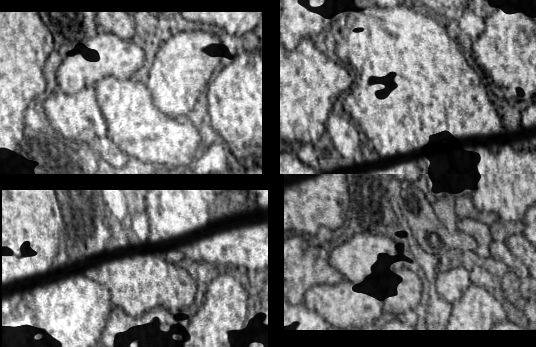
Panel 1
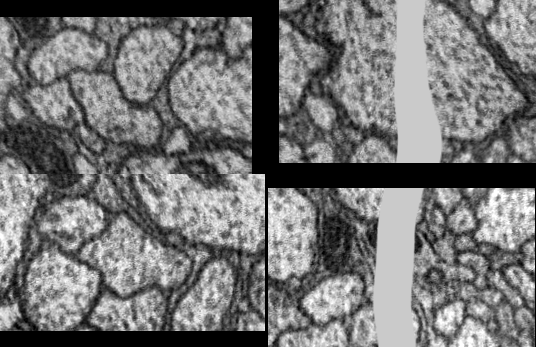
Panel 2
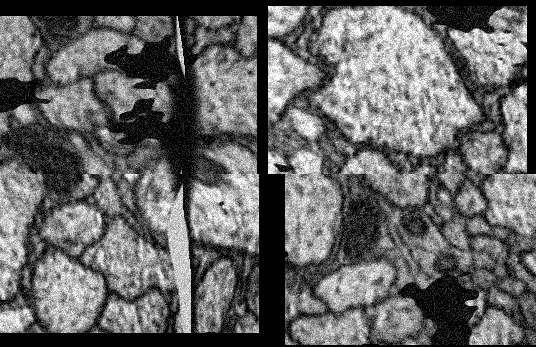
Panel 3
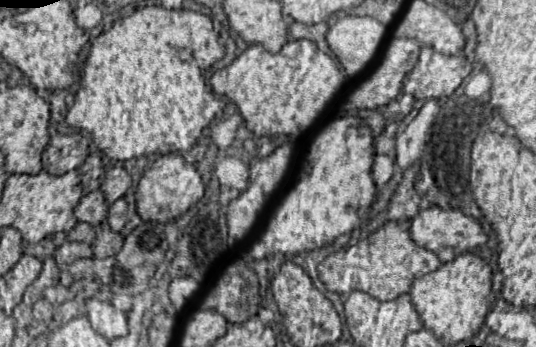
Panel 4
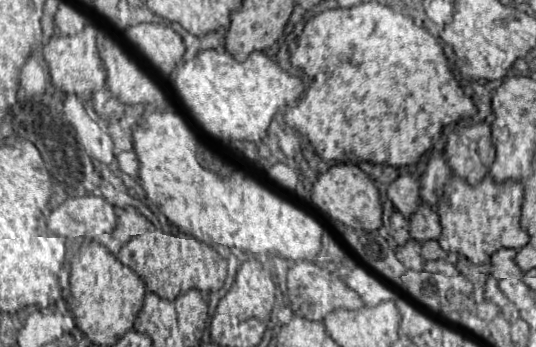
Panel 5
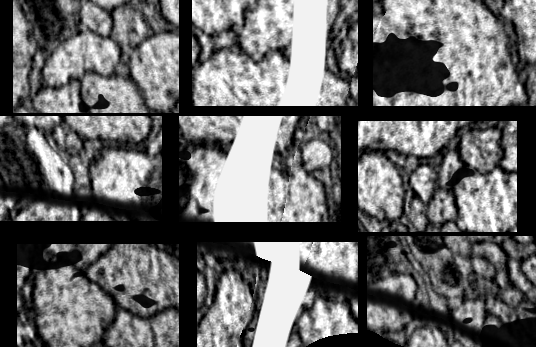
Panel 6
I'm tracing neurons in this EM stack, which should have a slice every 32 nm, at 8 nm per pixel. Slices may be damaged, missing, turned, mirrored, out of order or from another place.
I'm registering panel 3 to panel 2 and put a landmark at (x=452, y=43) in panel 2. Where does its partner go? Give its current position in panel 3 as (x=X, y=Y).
(x=418, y=53)

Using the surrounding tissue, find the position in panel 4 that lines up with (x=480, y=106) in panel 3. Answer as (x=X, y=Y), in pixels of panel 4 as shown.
(x=68, y=109)

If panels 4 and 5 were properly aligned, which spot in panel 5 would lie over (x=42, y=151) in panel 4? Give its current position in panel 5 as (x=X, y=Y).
(x=495, y=145)

